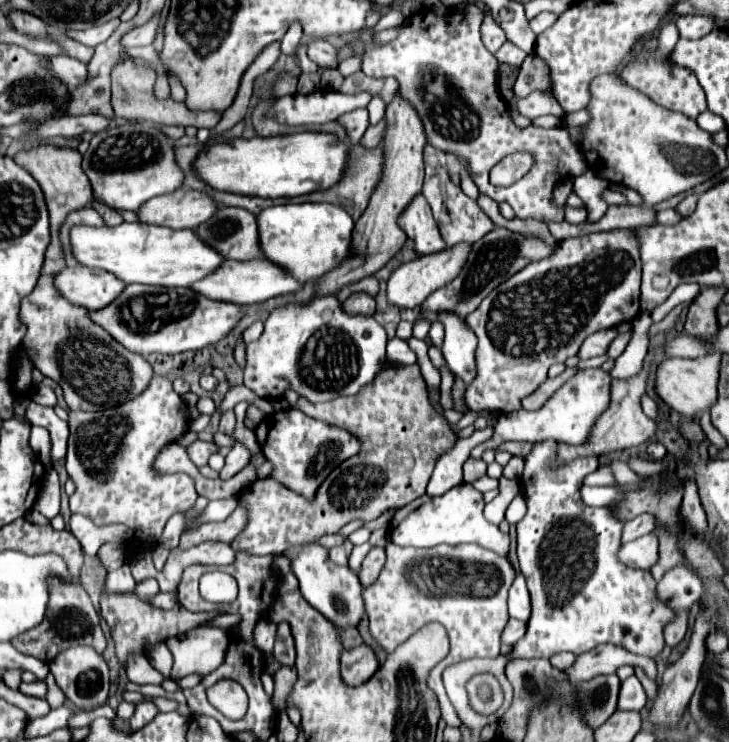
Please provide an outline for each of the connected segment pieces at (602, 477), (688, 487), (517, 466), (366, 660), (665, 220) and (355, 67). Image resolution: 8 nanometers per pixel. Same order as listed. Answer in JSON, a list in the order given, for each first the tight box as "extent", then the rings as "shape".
[{"extent":[583,467,613,485],"shape":[[[601,467],[583,479],[583,485],[613,485],[611,467]]]},{"extent":[681,479,707,535],"shape":[[[685,479],[685,495],[683,495],[683,503],[681,503],[681,517],[683,521],[687,521],[687,527],[693,533],[703,535],[703,531],[707,529],[707,519],[705,519],[705,511],[697,493],[697,485],[693,479]]]},{"extent":[503,457,525,479],"shape":[[[511,457],[511,461],[503,467],[503,477],[505,479],[521,479],[523,467],[525,467],[525,459],[523,457]]]},{"extent":[341,643,379,685],"shape":[[[365,643],[353,649],[343,649],[341,653],[341,673],[347,685],[361,685],[377,671],[377,667],[379,667],[377,655]]]},{"extent":[657,209,683,225],"shape":[[[665,209],[665,211],[657,213],[657,219],[659,219],[661,225],[675,225],[683,219],[683,215],[679,215],[677,209]]]},{"extent":[339,57,361,77],"shape":[[[349,57],[349,59],[341,61],[341,65],[339,65],[339,71],[341,71],[345,77],[351,75],[351,73],[355,73],[355,71],[359,71],[359,69],[361,69],[359,57]]]}]

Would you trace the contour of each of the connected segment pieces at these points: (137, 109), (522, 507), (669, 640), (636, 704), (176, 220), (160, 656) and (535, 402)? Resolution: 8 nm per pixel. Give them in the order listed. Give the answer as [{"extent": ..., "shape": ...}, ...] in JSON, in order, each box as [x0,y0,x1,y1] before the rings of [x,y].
[{"extent":[111,55,221,129],"shape":[[[123,55],[123,61],[113,67],[111,71],[111,105],[113,105],[113,111],[115,111],[115,117],[125,117],[129,121],[153,121],[153,123],[159,123],[159,125],[195,125],[195,127],[207,127],[207,129],[213,129],[219,119],[221,119],[221,113],[215,113],[215,111],[189,111],[185,103],[177,103],[175,99],[157,99],[153,95],[153,85],[155,85],[155,71],[149,69],[149,67],[137,67],[133,63],[131,57]]]},{"extent":[507,495,526,525],"shape":[[[522,495],[514,497],[513,501],[507,508],[507,521],[509,525],[517,525],[526,513],[526,503]]]},{"extent":[665,611,687,647],"shape":[[[679,611],[677,619],[665,627],[665,643],[669,647],[675,647],[683,639],[685,631],[687,631],[687,613]]]},{"extent":[617,677,647,711],"shape":[[[629,677],[629,679],[621,681],[617,711],[641,711],[645,707],[645,703],[647,703],[645,691],[637,677]]]},{"extent":[137,189,219,229],"shape":[[[177,189],[167,195],[153,197],[137,209],[137,217],[147,225],[161,225],[171,229],[193,229],[207,221],[219,205],[205,193]]]},{"extent":[147,643,173,679],"shape":[[[157,643],[157,645],[147,653],[147,657],[153,668],[167,679],[169,673],[171,673],[171,667],[173,667],[173,655],[171,655],[171,651],[167,649],[167,645]]]},{"extent":[521,367,579,409],"shape":[[[567,367],[567,371],[563,371],[559,377],[547,379],[535,393],[531,393],[529,397],[525,397],[525,399],[521,401],[521,405],[523,405],[525,409],[541,409],[541,407],[545,405],[545,401],[547,401],[565,381],[569,381],[569,377],[575,375],[577,371],[579,371],[577,367]]]}]

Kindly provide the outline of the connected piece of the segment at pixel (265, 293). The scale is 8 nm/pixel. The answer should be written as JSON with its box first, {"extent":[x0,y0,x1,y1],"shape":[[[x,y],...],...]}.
{"extent":[189,259,303,305],"shape":[[[251,259],[251,261],[223,261],[219,269],[209,273],[207,277],[195,281],[189,289],[195,293],[215,299],[215,301],[225,301],[225,303],[235,303],[235,305],[249,305],[249,303],[261,303],[271,297],[283,295],[283,293],[295,293],[303,283],[297,283],[291,275],[281,271],[277,265],[265,261],[265,259]]]}

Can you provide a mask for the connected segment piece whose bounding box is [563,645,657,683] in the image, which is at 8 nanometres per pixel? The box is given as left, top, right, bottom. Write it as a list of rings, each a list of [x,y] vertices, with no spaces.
[[[599,645],[593,651],[577,655],[575,663],[563,671],[571,683],[583,683],[597,675],[615,673],[621,665],[641,667],[649,679],[657,679],[655,661],[649,657],[639,657],[635,653],[627,653],[627,649],[619,649],[615,645]]]

